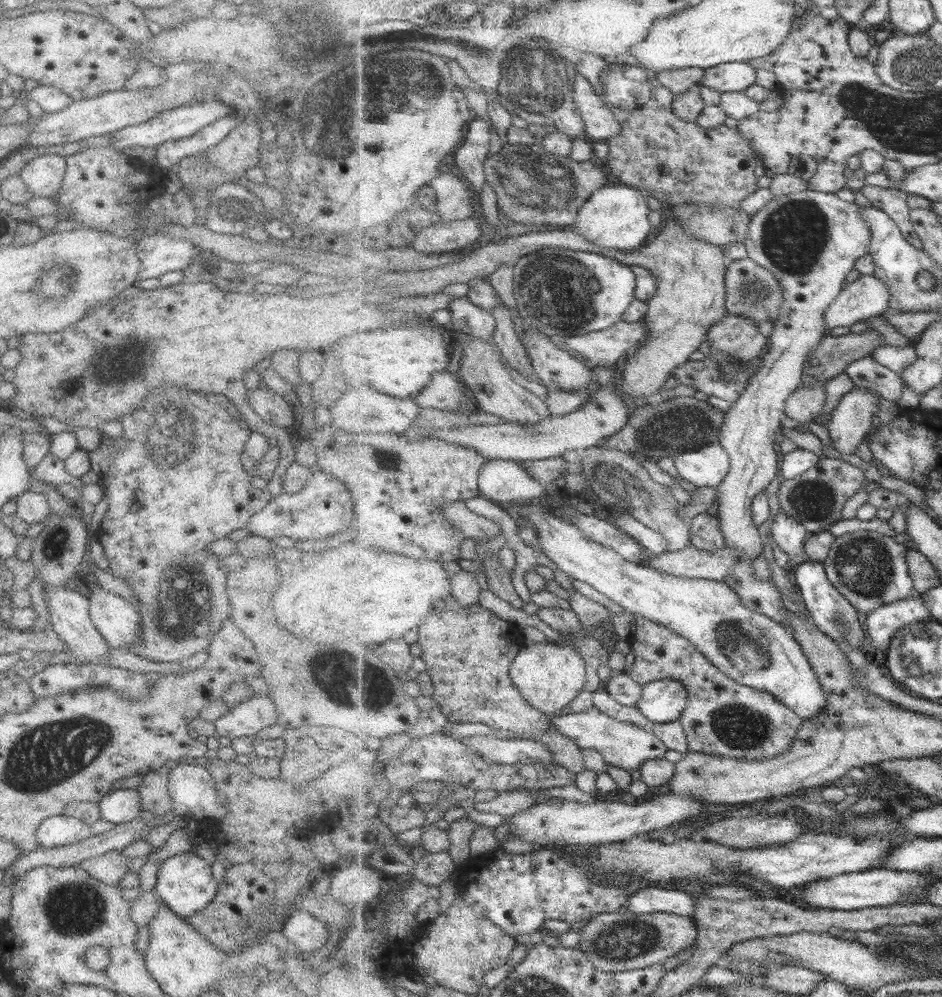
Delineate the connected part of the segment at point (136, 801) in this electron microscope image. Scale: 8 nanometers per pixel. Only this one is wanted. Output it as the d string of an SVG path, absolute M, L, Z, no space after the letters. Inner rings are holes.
M114 789L99 803L102 820L122 824L139 816L142 802L136 789Z

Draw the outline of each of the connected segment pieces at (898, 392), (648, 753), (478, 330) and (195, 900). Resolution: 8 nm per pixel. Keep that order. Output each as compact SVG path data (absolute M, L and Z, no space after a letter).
M874 356L856 360L846 371L855 386L876 389L886 400L897 402L904 394L904 377L900 373L880 364Z
M594 707L592 710L584 712L583 714L571 713L566 716L555 716L552 718L552 722L554 730L560 735L563 735L566 739L570 741L574 740L582 749L598 749L598 751L606 757L607 764L626 769L629 772L631 770L641 770L650 759L665 759L666 754L668 754L668 749L670 749L667 743L658 738L651 728L640 727L635 723L621 722L621 720L617 720L605 714L602 709L598 709L598 707Z
M468 296L453 298L448 309L453 313L456 331L469 336L476 336L486 342L494 342L498 322L488 310L474 304Z
M193 852L167 858L160 864L153 891L159 899L180 918L190 918L214 900L219 883L212 875L212 867L206 860Z

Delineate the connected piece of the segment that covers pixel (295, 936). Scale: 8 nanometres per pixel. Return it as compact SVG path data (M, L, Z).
M294 912L288 918L288 940L296 944L300 950L310 950L310 948L322 948L328 940L328 933L337 933L330 931L318 918L314 918L308 912Z

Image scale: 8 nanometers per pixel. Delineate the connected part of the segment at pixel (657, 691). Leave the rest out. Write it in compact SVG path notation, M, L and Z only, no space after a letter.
M662 680L645 686L645 694L639 706L656 723L680 721L691 702L691 692L680 680Z

